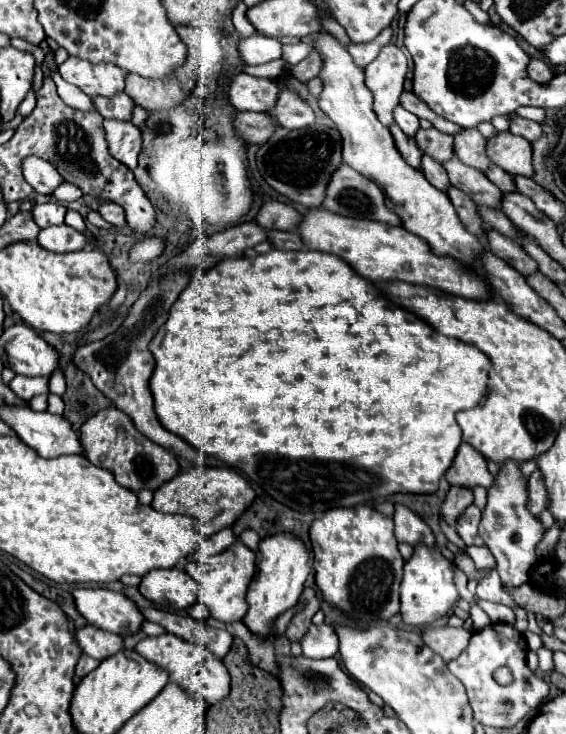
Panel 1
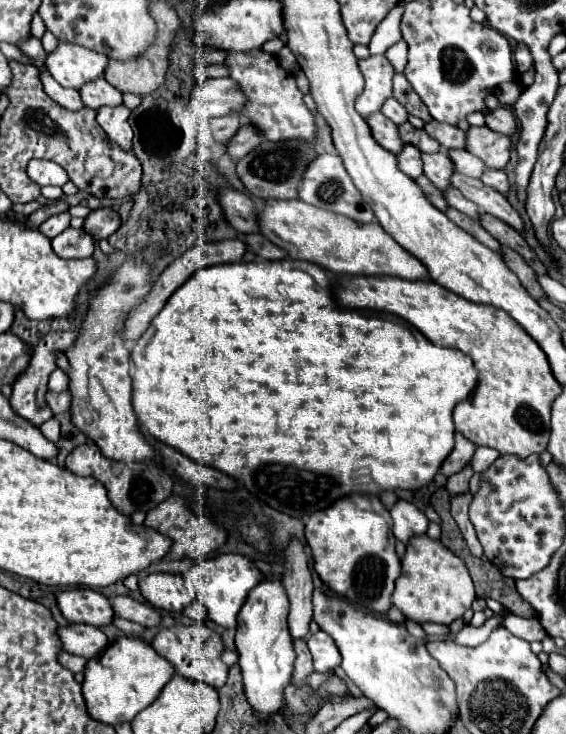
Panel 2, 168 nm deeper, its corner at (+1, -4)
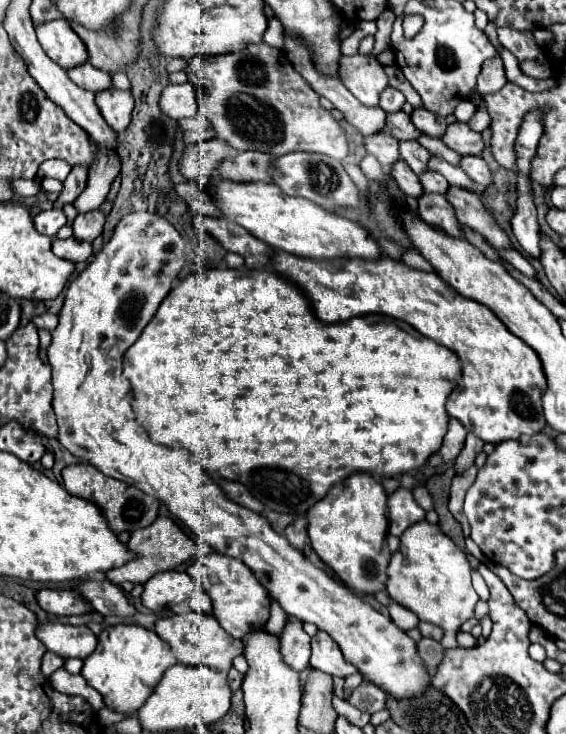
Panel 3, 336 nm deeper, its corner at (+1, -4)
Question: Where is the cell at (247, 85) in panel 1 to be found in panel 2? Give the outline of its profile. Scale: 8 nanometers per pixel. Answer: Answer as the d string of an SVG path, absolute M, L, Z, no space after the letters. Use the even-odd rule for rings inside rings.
M231 78L201 82L189 100L189 112L205 116L227 116L245 104L245 94Z

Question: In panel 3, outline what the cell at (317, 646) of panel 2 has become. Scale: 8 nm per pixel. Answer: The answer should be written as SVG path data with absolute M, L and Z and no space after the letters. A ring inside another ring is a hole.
M319 630L311 640L311 666L341 678L355 674L355 668L343 660L339 646L323 630Z

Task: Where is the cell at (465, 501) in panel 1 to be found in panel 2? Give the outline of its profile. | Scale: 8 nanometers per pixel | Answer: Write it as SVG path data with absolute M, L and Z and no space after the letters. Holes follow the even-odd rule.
M471 462L459 472L459 474L453 474L449 480L447 480L447 490L451 494L459 494L459 492L465 492L469 488L469 478L473 476L473 468L471 468Z

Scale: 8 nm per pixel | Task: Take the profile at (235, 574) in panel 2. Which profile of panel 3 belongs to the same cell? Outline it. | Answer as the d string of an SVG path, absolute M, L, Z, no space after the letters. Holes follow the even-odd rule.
M207 554L201 556L187 570L191 578L199 580L213 602L213 616L221 624L221 628L233 638L245 636L255 624L263 624L269 618L269 598L265 586L255 578L255 574L239 560L223 554Z

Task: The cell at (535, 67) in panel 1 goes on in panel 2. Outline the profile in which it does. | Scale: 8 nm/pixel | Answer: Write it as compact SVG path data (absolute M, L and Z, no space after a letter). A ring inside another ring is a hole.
M517 44L515 46L515 68L517 68L517 72L519 74L523 74L527 68L531 68L533 66L533 62L531 62L531 52L527 50L527 46L523 46L523 44Z

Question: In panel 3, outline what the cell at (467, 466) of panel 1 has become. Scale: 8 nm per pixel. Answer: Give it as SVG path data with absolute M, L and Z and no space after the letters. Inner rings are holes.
M451 420L449 422L449 432L447 432L447 436L443 440L443 446L439 450L439 456L445 464L451 464L459 456L459 452L465 446L465 436L467 436L467 430L463 428L463 424Z

